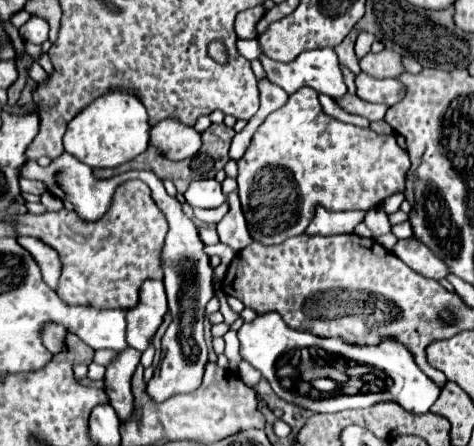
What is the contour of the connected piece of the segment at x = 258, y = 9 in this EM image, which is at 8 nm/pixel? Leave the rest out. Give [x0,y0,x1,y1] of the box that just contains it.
[234,6,265,38]

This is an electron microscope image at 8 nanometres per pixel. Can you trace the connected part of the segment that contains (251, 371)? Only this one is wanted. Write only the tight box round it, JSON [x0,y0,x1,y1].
[239,362,261,384]

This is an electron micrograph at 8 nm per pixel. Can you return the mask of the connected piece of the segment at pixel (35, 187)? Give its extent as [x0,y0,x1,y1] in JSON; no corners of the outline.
[19,178,47,194]

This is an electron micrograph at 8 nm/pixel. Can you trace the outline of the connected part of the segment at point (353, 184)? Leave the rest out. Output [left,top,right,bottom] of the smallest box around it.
[237,88,409,244]

